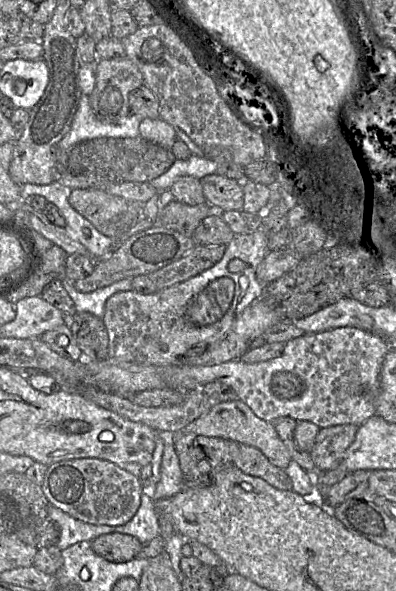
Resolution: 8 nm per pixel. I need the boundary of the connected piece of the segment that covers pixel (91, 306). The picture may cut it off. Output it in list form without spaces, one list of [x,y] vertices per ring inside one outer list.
[[[66,277],[62,279],[62,284],[73,300],[76,312],[88,312],[101,319],[104,315],[105,303],[110,296],[117,292],[133,290],[132,278],[119,280],[89,293],[82,293],[76,290],[73,281]]]

